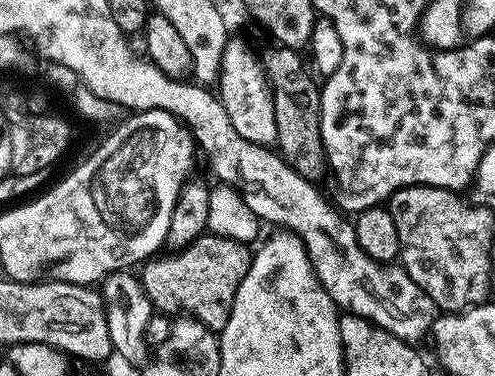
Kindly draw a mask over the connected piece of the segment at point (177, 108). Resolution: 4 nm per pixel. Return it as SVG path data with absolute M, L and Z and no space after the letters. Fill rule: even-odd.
M138 56L122 58L122 66L126 66L126 70L122 70L122 78L118 78L118 82L114 82L114 78L106 78L106 82L110 82L110 104L114 106L120 104L128 108L127 110L136 112L151 109L164 110L181 119L190 128L201 153L203 150L209 162L212 163L212 170L219 177L217 179L227 186L236 187L244 197L248 208L260 220L265 223L268 221L278 224L280 226L277 227L286 230L289 229L301 239L309 254L315 276L320 280L321 286L339 311L358 315L389 332L390 335L411 344L417 343L416 340L431 331L431 326L438 317L438 309L432 298L408 276L400 264L394 262L381 264L371 259L360 246L353 223L349 219L342 218L344 216L332 204L331 207L326 202L323 194L315 187L317 185L311 179L300 176L275 149L244 140L239 136L228 119L228 112L221 99L211 89L194 82L170 78L146 58Z

